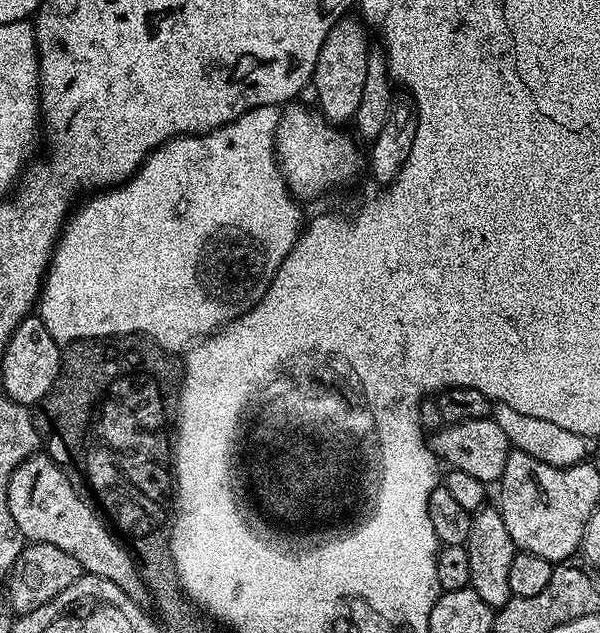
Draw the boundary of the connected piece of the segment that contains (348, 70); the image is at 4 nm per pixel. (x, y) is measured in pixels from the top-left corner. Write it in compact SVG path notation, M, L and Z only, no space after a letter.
M344 18L329 30L325 42L321 46L321 54L317 54L317 66L313 77L313 89L319 99L318 111L323 119L330 120L336 126L354 121L357 106L361 106L361 89L365 86L365 66L367 65L368 29L362 19Z

